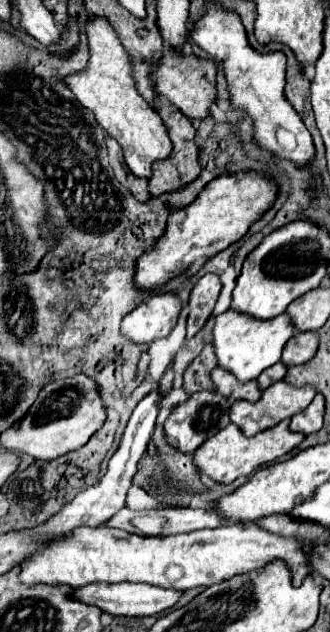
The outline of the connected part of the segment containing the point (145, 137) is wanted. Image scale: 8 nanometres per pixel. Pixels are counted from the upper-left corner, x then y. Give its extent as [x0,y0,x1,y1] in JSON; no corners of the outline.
[67,17,171,179]

